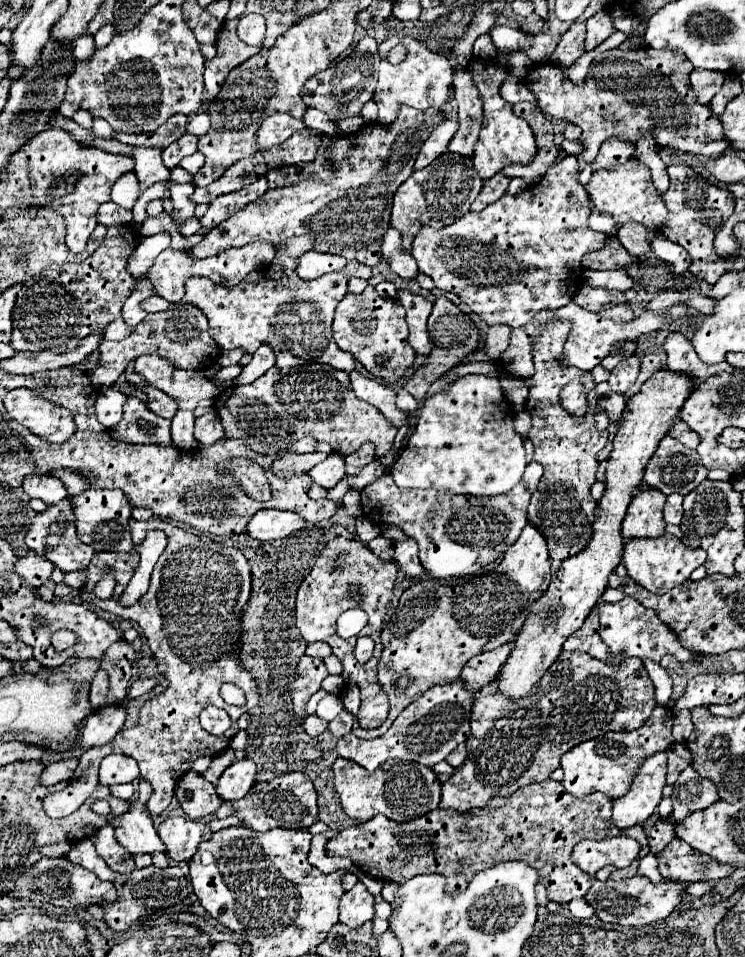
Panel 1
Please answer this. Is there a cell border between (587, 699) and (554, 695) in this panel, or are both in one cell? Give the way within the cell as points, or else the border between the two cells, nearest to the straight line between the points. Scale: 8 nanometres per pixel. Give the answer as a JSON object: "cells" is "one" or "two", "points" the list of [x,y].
{"cells":"one","points":[[571,696]]}

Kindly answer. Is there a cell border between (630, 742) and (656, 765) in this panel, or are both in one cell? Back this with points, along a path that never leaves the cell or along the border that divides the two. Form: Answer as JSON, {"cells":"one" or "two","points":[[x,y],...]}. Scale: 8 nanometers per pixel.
{"cells":"two","points":[[613,800],[624,797],[628,793],[644,759],[648,759],[649,756],[661,752],[666,752]]}

